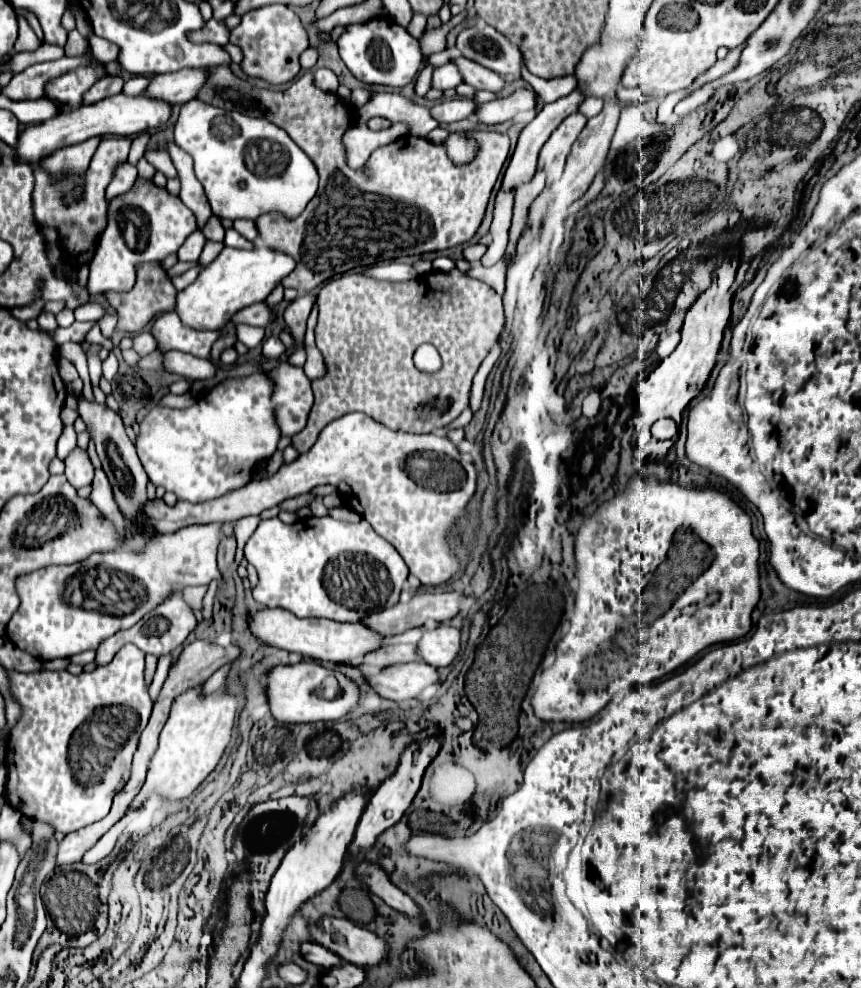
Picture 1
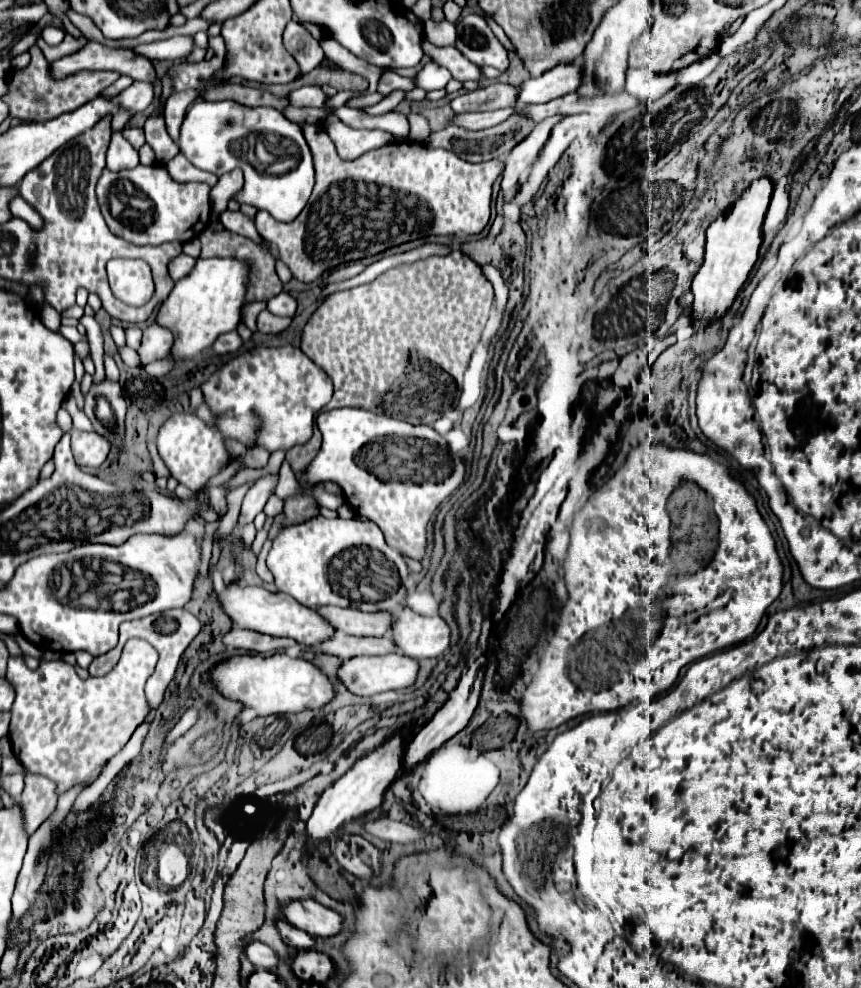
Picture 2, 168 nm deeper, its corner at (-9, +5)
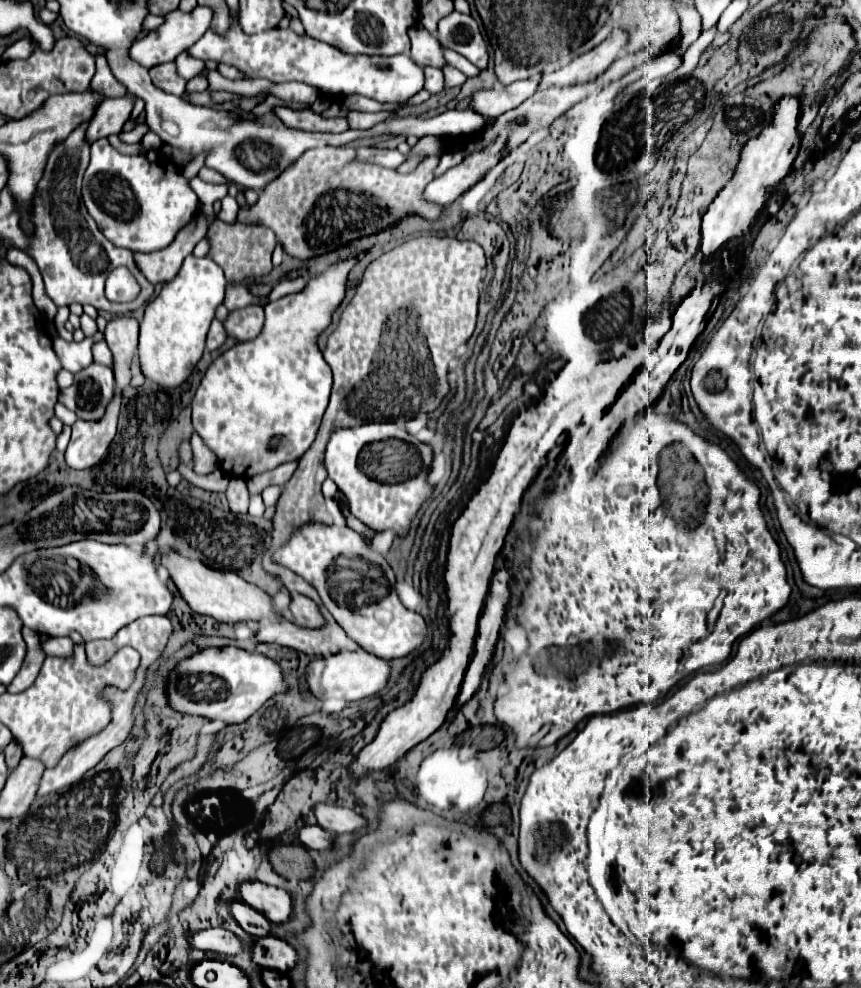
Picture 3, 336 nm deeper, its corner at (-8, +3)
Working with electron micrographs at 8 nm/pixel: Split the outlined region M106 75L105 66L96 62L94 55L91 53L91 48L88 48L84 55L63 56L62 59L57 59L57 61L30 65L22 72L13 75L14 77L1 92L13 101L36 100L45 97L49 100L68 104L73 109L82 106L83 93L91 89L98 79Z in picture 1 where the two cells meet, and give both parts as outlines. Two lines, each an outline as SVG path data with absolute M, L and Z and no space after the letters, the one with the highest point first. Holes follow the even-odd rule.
M88 48L84 55L63 56L57 61L36 63L13 75L14 77L1 92L13 101L40 99L45 97L48 82L69 71L74 71L77 67L88 67L95 63L91 48Z
M96 62L88 67L77 67L74 71L69 71L48 82L45 98L68 104L71 109L81 107L83 93L106 75L105 66L102 63Z

